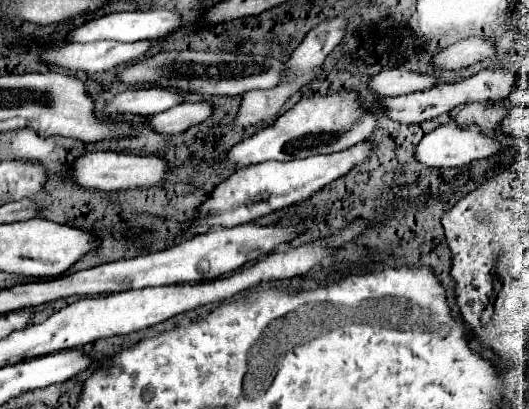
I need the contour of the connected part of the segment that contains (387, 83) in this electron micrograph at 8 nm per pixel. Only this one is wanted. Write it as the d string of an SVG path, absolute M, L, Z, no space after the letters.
M409 70L379 72L371 80L371 88L379 96L403 96L409 92L423 92L425 88L433 88L433 84L441 84L441 78Z

